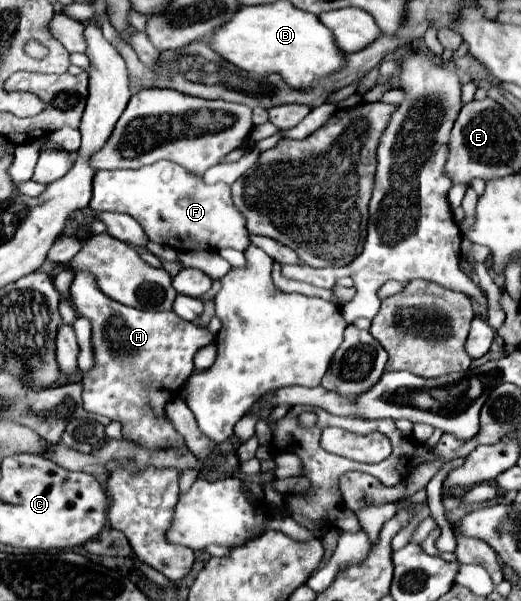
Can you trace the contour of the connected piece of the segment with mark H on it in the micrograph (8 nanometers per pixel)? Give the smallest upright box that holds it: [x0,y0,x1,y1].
[69,262,215,448]

